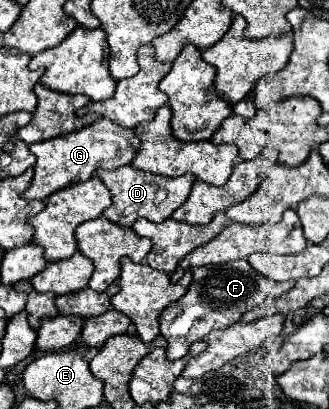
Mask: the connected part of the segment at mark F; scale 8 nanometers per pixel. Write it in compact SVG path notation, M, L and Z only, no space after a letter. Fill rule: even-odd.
M235 260L211 268L193 268L193 284L189 292L159 314L161 336L167 340L167 358L183 358L193 342L203 340L213 330L227 328L239 322L239 318L247 310L263 304L267 298L277 298L287 290L287 284L279 284L267 280L265 276L259 276L259 272L255 272L247 260Z

